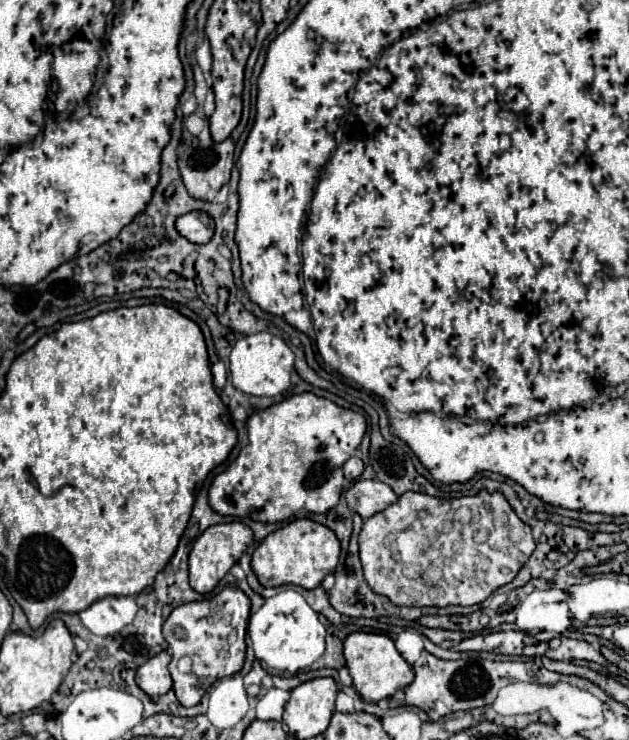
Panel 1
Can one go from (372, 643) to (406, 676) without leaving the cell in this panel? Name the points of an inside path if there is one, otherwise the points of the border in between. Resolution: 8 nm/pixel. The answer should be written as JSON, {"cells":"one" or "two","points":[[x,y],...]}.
{"cells":"one","points":[[398,677]]}

